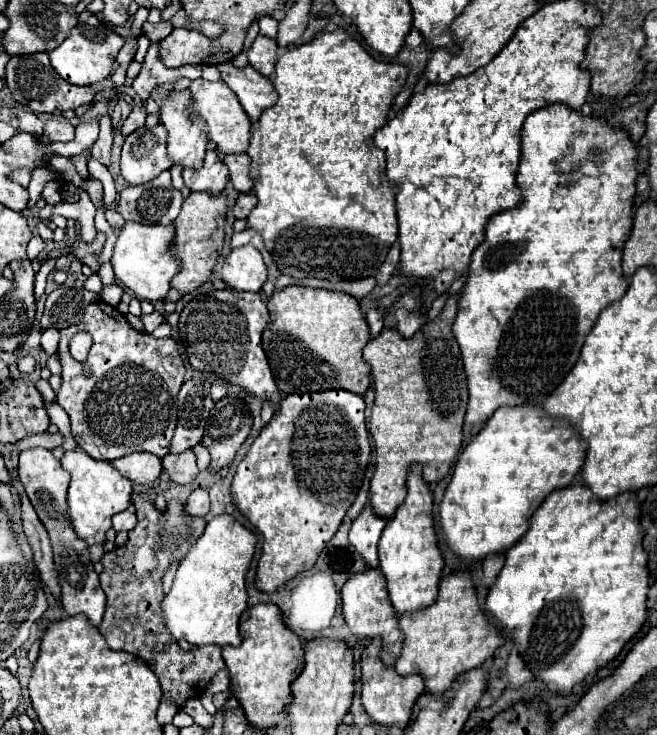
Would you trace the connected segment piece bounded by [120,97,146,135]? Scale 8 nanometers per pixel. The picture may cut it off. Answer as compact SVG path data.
M136 97L136 107L134 107L132 113L128 115L128 119L122 123L120 133L122 133L122 135L130 135L130 133L136 131L138 127L144 127L144 121L146 121L146 107L142 105L142 99Z

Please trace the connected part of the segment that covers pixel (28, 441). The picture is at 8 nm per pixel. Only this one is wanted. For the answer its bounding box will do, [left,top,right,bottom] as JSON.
[16,433,64,451]

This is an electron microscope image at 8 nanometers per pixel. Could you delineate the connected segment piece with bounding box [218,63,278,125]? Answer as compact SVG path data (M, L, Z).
M220 63L218 71L222 81L236 93L244 111L252 119L252 125L256 125L260 115L276 103L278 93L272 81L258 73L254 67L234 67L232 63Z

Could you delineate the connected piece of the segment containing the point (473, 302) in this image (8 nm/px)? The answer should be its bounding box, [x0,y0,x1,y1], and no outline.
[452,103,638,427]

